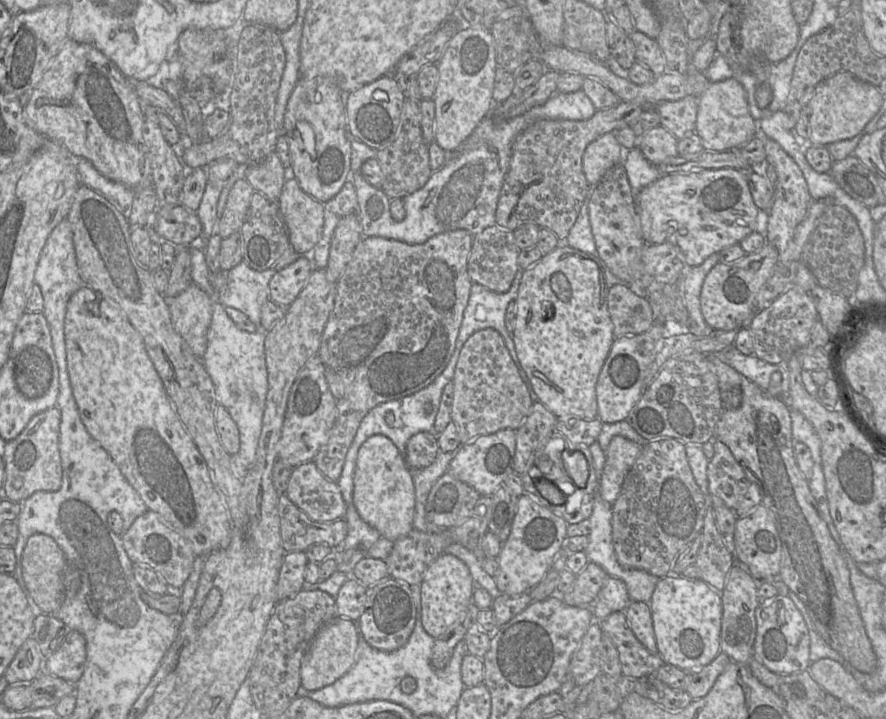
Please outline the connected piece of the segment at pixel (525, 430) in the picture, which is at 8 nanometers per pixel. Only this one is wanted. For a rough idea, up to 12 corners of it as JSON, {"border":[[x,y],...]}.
{"border":[[541,402],[516,430],[513,470],[522,475],[556,433],[558,418]]}

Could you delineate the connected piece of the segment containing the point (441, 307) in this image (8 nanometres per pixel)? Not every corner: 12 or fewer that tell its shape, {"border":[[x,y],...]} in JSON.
{"border":[[474,236],[362,237],[318,356],[344,383],[312,460],[446,368]]}

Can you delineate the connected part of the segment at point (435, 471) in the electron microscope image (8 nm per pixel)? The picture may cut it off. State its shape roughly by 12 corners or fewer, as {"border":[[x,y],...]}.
{"border":[[440,451],[430,466],[411,470],[415,487],[413,526],[445,529],[426,520],[431,488],[448,471],[454,453]]}

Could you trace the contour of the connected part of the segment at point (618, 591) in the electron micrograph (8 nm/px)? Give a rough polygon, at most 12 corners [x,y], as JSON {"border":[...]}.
{"border":[[607,576],[591,605],[594,619],[625,611],[626,584]]}

